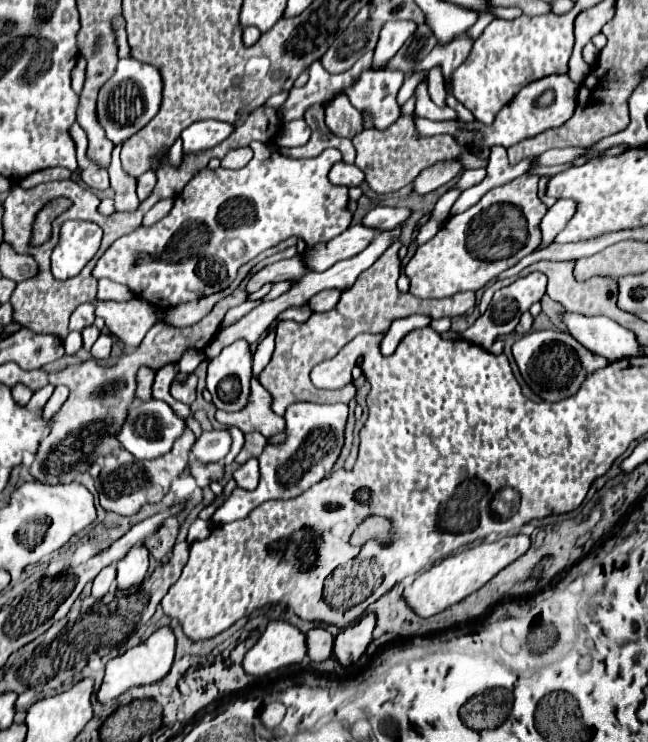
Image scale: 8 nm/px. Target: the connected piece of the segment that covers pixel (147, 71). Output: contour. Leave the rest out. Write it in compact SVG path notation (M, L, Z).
M121 59L117 63L113 77L103 85L103 89L99 89L99 97L97 97L97 117L99 117L99 125L103 125L107 139L111 139L113 145L123 145L129 137L139 133L139 129L109 129L109 125L127 123L127 121L133 123L151 121L151 117L155 117L155 113L159 111L161 91L163 91L163 79L155 67L135 59Z

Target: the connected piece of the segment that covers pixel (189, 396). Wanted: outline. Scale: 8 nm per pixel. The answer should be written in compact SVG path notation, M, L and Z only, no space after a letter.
M189 375L189 379L183 385L175 383L175 397L181 403L191 405L193 399L195 399L195 391L197 391L197 377L195 375Z

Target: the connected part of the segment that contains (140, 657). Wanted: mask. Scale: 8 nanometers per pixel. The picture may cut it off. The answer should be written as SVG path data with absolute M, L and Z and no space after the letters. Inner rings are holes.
M161 627L147 641L141 641L137 647L125 651L123 655L119 655L107 663L107 673L105 673L103 685L97 693L97 699L101 703L107 703L107 701L117 699L121 693L125 693L131 687L161 681L169 673L169 669L173 665L173 657L175 657L175 635L173 635L171 627Z

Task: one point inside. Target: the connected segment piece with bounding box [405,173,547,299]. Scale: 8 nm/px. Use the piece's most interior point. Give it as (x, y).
(472, 248)

